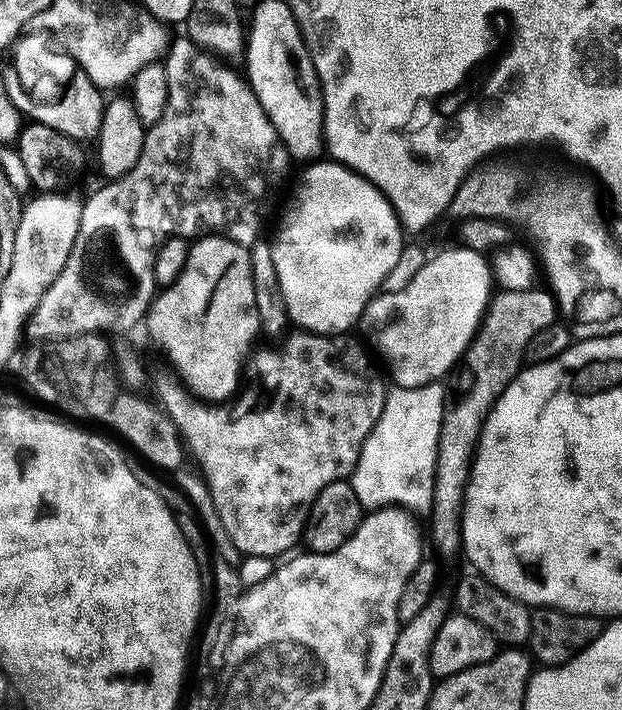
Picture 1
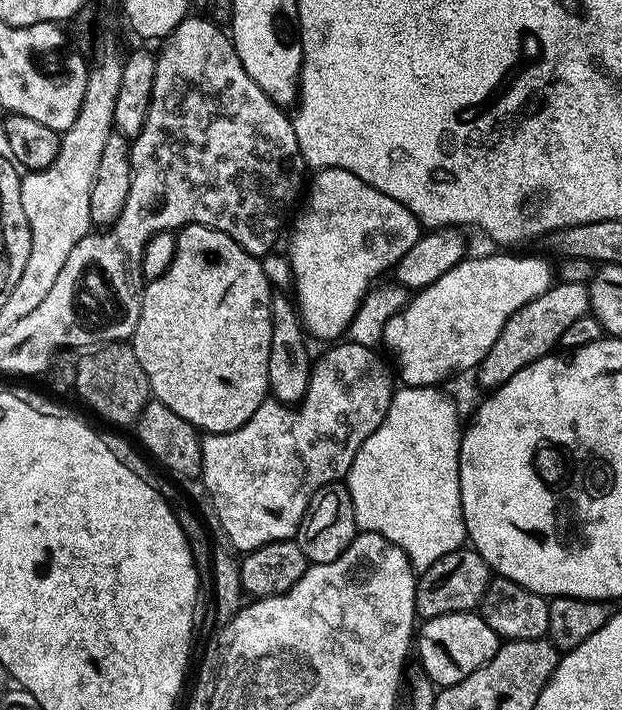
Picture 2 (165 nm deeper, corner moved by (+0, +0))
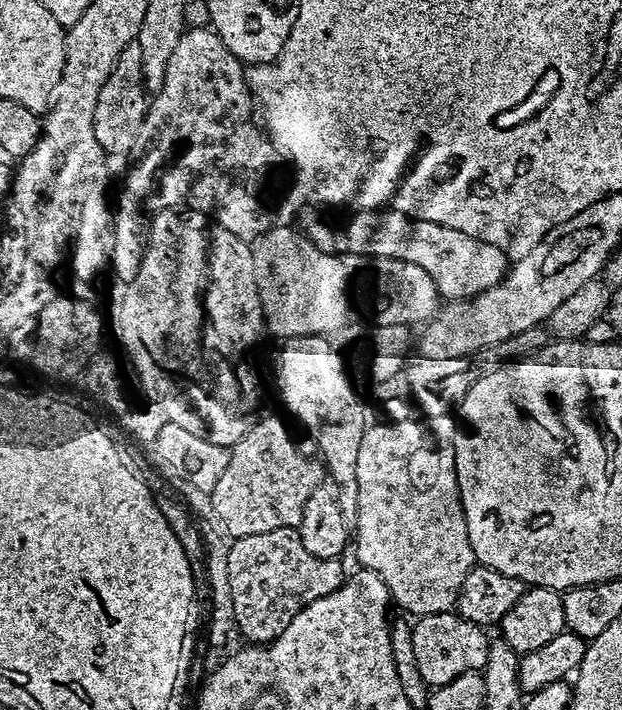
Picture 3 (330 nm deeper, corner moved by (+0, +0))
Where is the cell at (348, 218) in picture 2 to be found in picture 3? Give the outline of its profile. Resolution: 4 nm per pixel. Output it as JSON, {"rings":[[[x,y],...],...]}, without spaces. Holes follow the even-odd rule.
{"rings":[[[360,210],[348,220],[345,228],[331,228],[328,224],[320,224],[310,238],[323,252],[347,254],[349,256],[363,256],[365,258],[394,258],[414,262],[414,266],[422,266],[426,274],[434,278],[436,289],[441,297],[448,302],[473,300],[483,292],[490,291],[503,283],[510,272],[510,258],[498,246],[490,246],[490,242],[482,242],[470,238],[470,234],[462,234],[462,230],[450,230],[450,226],[438,226],[438,222],[426,222],[391,210]]]}

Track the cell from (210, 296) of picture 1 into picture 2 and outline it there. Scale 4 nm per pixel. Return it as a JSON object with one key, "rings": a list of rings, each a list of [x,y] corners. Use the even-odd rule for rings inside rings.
{"rings":[[[188,224],[176,232],[174,262],[158,278],[147,281],[140,298],[141,314],[130,343],[148,379],[151,395],[201,433],[238,430],[269,399],[270,306],[274,295],[263,263],[234,238],[210,226]]]}

